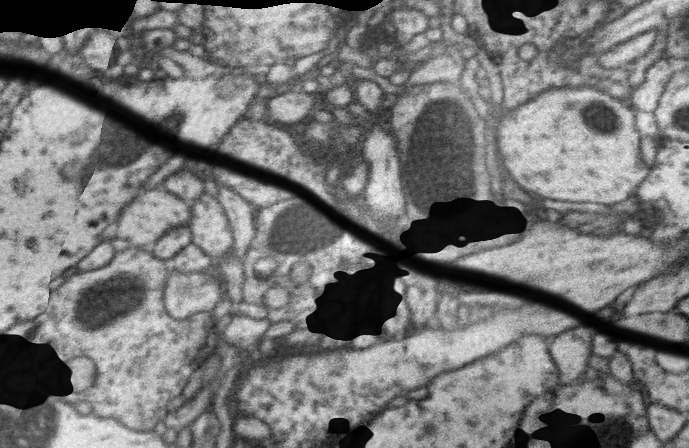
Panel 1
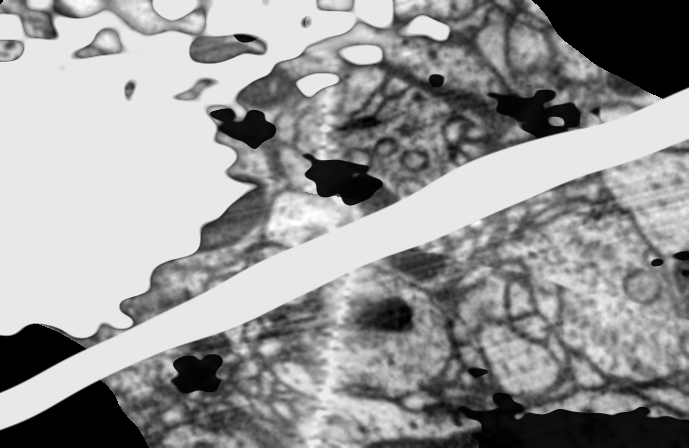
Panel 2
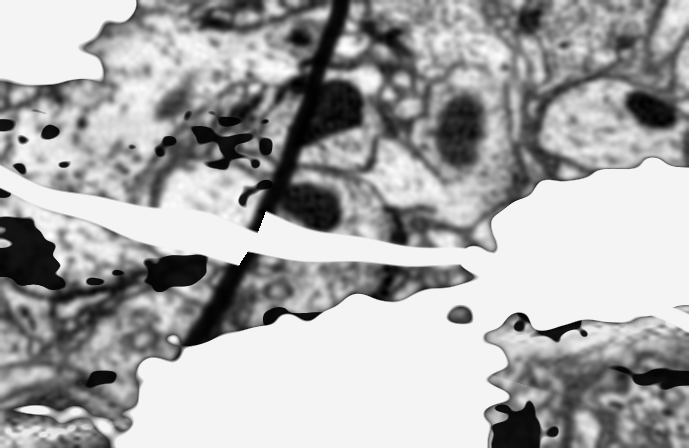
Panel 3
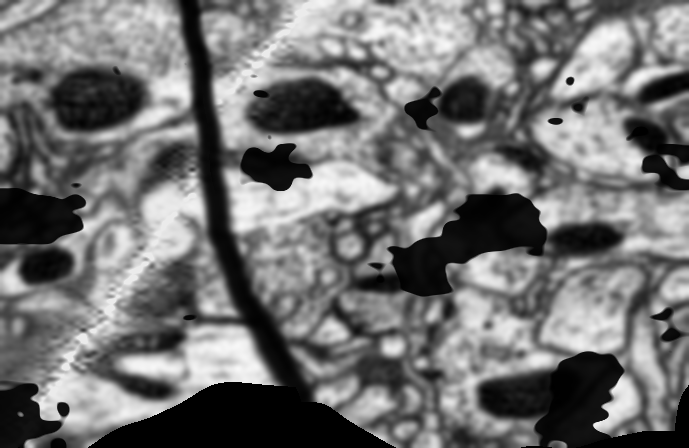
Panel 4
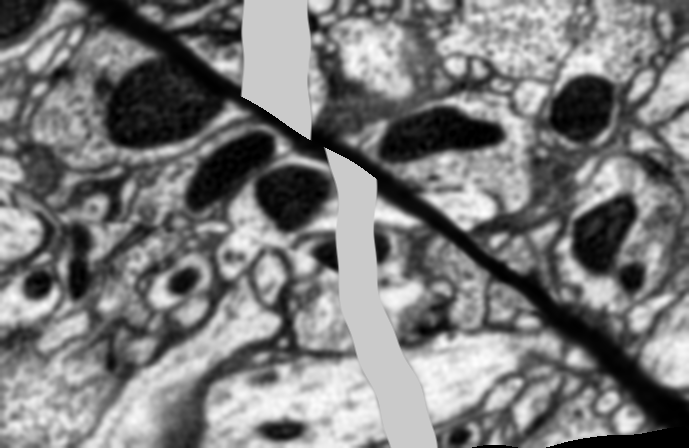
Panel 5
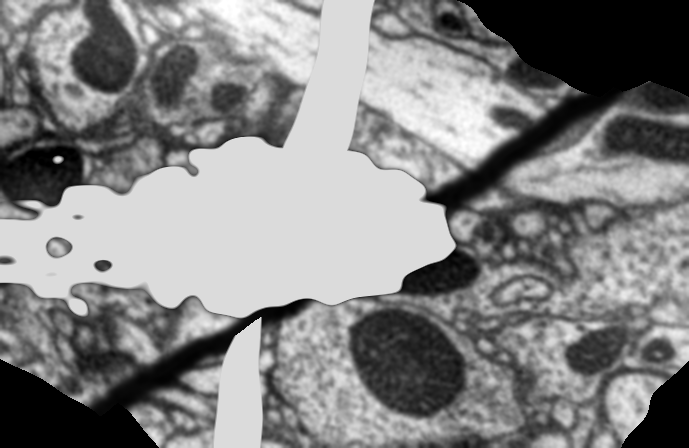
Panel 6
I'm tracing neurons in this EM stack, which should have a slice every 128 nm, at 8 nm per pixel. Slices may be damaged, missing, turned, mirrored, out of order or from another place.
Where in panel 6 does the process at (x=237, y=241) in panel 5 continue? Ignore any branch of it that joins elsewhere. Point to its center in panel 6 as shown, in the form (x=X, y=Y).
(x=461, y=227)

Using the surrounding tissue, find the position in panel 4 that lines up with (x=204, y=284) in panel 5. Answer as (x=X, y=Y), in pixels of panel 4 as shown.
(x=73, y=272)

